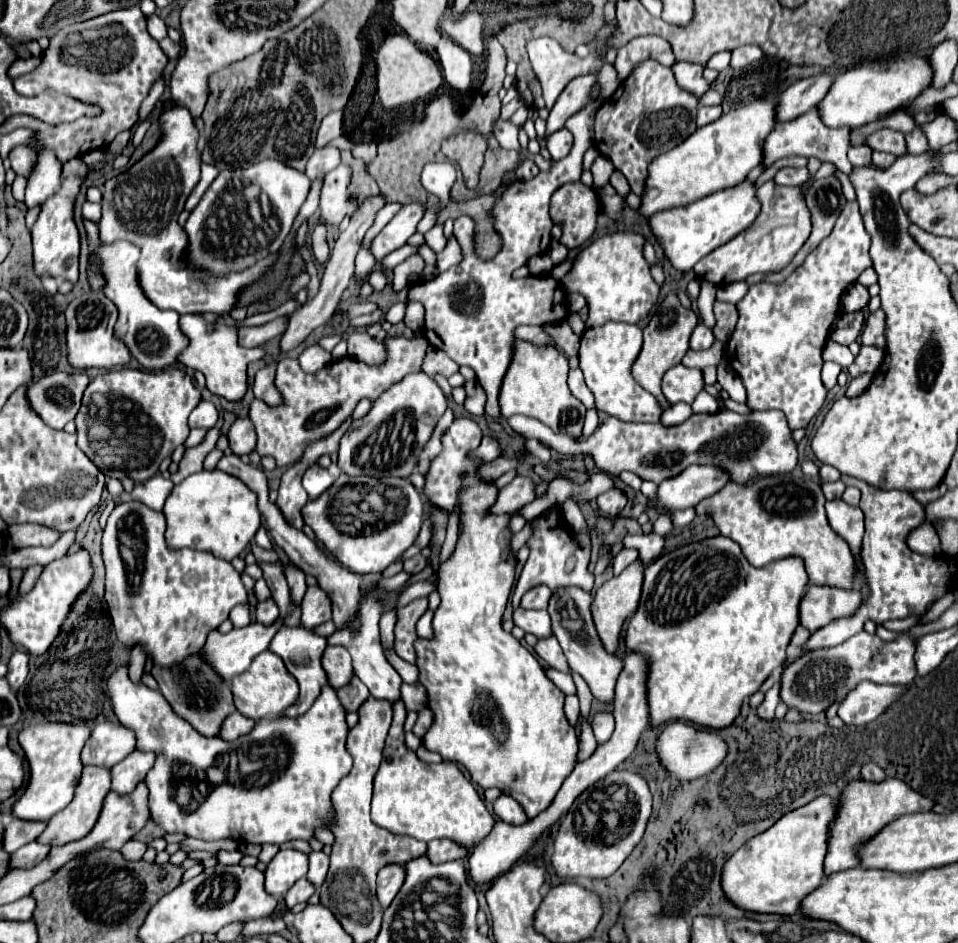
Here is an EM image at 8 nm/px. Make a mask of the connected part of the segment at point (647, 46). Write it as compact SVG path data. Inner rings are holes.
M636 38L634 42L628 42L626 46L622 46L622 50L618 50L618 56L616 56L616 62L614 62L614 68L618 72L618 80L624 82L632 72L634 68L644 62L644 60L656 60L660 62L662 66L674 66L674 54L672 54L672 46L662 40L662 38Z

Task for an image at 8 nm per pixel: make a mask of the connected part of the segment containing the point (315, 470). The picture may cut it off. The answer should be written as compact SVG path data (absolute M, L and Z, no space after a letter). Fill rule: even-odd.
M314 464L314 466L308 466L304 476L302 476L302 486L304 490L308 492L310 500L318 498L322 492L326 492L330 486L332 486L334 478L330 474L330 470L322 468L320 464Z

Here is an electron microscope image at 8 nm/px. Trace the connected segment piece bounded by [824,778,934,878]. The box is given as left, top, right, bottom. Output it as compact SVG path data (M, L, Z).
M886 778L882 784L872 784L872 782L852 782L850 788L846 788L842 794L842 806L838 810L838 822L834 822L834 834L830 834L830 850L824 862L824 876L828 878L834 872L848 870L860 866L860 850L862 846L876 836L886 824L894 822L896 818L904 814L914 814L914 812L928 812L932 810L934 802L930 798L914 792L906 782L898 778Z

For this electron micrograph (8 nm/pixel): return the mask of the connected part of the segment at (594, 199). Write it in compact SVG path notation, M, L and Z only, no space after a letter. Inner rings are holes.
M572 182L554 192L550 202L550 218L562 226L560 242L572 250L582 246L596 230L600 200L590 186Z

